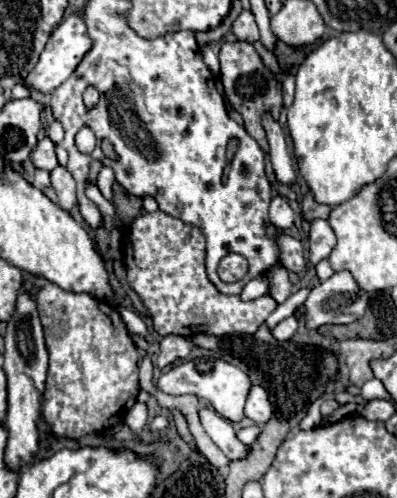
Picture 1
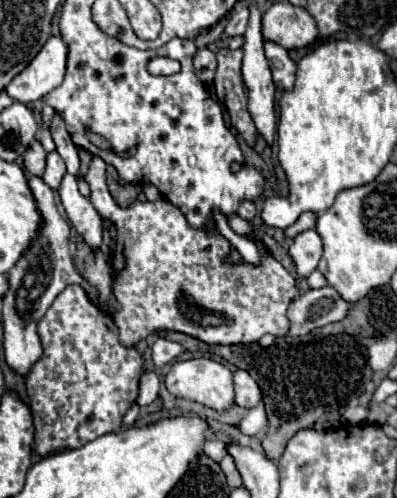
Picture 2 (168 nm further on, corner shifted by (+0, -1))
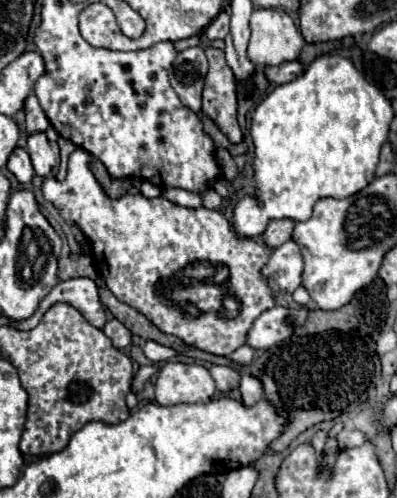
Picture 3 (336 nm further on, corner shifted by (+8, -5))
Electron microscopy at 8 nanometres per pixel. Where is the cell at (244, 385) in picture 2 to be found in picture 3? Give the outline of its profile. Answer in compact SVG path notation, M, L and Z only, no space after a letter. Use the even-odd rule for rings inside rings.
M212 365L210 373L212 373L220 393L230 393L230 391L234 391L240 385L240 373L236 373L232 367Z

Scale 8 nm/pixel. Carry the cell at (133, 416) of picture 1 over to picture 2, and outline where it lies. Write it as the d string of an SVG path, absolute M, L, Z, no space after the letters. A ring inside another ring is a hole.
M144 371L140 375L140 395L138 395L138 405L150 405L158 397L158 375L154 371Z

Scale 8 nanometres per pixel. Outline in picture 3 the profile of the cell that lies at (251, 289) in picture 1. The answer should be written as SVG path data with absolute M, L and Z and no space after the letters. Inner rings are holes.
M162 189L162 195L166 195L172 203L186 207L186 209L202 207L202 197L198 193L190 193L190 191L182 191L182 189Z

